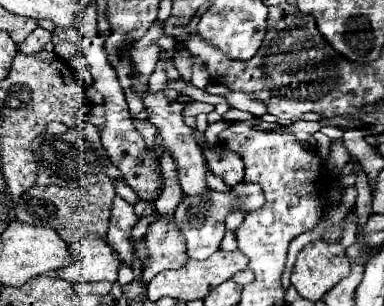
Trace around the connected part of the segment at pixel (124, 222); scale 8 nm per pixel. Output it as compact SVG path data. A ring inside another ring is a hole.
M114 196L112 200L112 216L110 216L110 230L106 240L110 242L110 246L118 252L118 256L122 258L122 262L132 264L132 242L128 242L130 238L130 230L136 224L136 214L132 204L128 204L126 200L122 200L120 196Z

